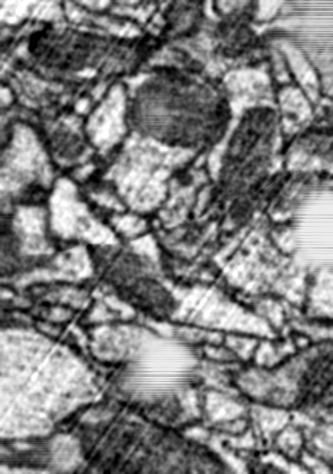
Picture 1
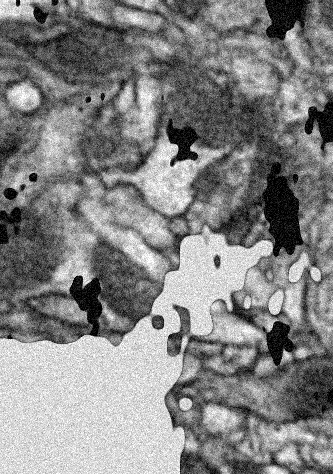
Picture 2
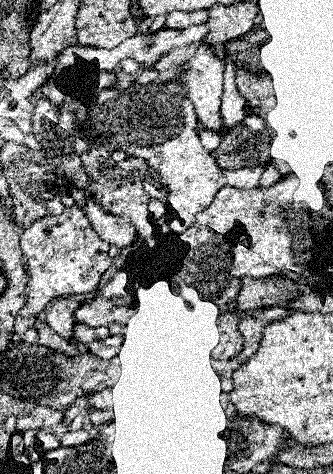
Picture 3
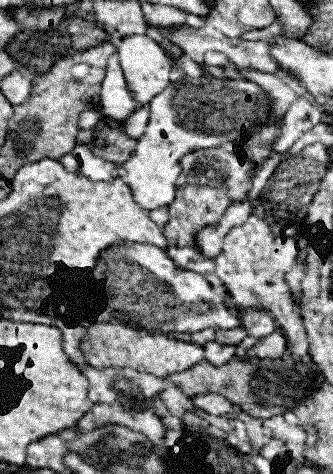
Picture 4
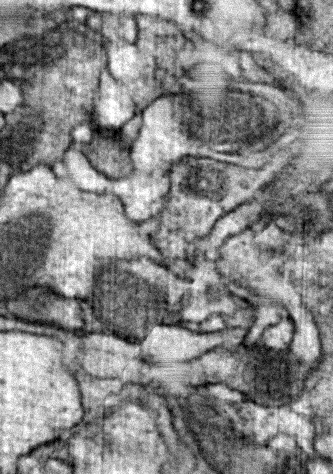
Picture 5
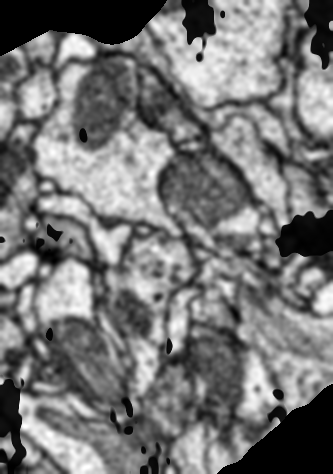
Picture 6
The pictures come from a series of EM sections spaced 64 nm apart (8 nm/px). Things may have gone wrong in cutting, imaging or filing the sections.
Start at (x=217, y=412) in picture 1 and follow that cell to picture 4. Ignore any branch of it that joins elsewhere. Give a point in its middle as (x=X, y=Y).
(x=212, y=404)

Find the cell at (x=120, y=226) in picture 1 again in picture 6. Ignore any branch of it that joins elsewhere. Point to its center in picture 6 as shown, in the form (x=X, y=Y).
(x=96, y=143)

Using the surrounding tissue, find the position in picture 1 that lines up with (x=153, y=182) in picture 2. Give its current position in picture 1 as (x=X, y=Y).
(x=125, y=179)

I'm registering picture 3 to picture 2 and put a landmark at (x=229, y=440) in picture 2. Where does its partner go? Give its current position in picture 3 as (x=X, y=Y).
(x=104, y=424)

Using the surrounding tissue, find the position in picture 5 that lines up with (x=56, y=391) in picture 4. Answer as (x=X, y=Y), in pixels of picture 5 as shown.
(x=48, y=401)

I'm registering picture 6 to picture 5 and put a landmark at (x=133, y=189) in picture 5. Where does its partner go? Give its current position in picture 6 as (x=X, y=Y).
(x=102, y=242)

